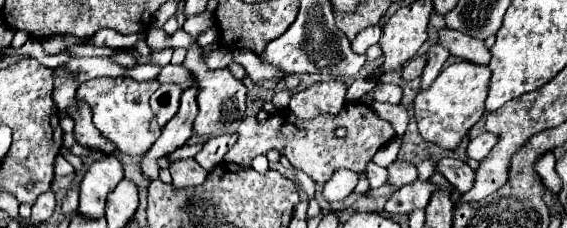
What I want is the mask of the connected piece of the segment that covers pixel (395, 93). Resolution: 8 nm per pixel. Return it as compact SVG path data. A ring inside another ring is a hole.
M384 83L384 85L376 85L372 91L364 93L358 101L362 101L364 105L372 105L374 101L380 101L380 103L392 103L392 105L398 105L402 99L402 89L398 85L392 85L392 83Z

